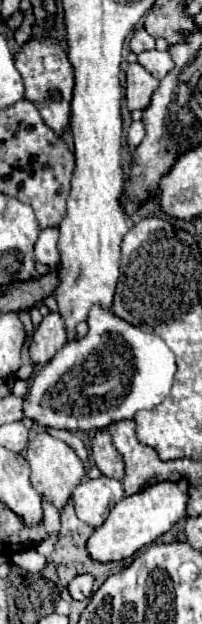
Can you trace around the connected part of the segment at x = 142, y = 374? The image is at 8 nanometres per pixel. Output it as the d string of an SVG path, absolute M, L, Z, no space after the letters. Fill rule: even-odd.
M92 307L88 315L88 327L90 331L86 337L78 341L68 341L62 351L58 351L56 357L36 373L22 405L24 419L32 419L42 427L68 431L106 429L112 421L134 419L136 411L154 409L164 401L164 397L168 397L176 373L176 363L174 353L164 345L160 337L144 333L142 329L116 317L110 309L100 307Z

